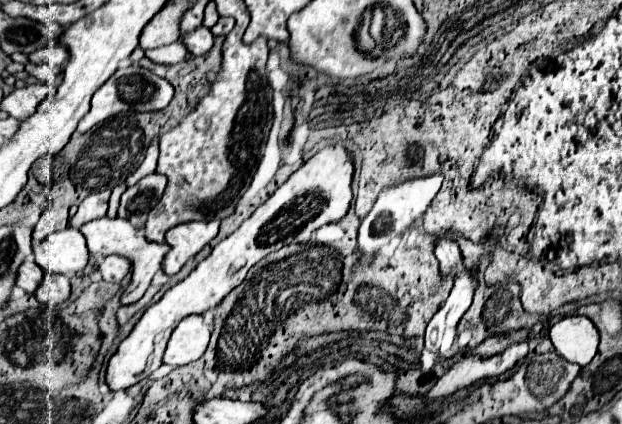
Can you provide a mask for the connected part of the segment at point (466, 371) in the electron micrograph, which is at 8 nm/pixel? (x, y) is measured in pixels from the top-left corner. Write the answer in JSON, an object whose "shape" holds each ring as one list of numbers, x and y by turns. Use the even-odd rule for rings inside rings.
{"shape":[[517,342,511,344,507,350,503,350,501,354,489,356,489,358,481,358,481,356,465,356,463,360,455,362,439,380,437,384,429,390,429,400,439,400,439,398,447,398,451,396,455,390,459,388,467,388,471,384,475,384,477,380,485,380,485,378,493,378,499,376,503,372,507,372,509,368,513,368,517,364,517,360,521,360,527,354,527,342]]}

